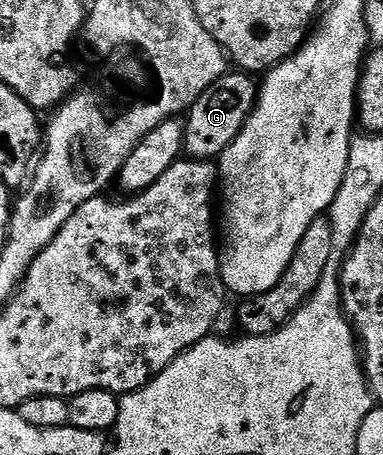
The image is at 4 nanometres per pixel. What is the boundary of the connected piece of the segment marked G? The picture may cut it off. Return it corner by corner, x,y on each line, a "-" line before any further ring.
229,70
225,72
222,78
218,78
218,82
214,82
214,86
210,86
198,98
198,102
194,102
194,106
188,109
186,119
184,120
184,150
183,155
193,160
211,160
215,161
219,156
231,146
234,138
238,138
238,134
246,126
246,122
250,118
250,114
256,108
256,97
258,95
258,84
249,73
243,70

